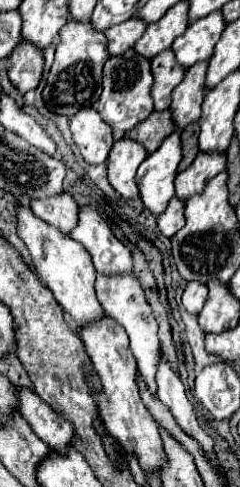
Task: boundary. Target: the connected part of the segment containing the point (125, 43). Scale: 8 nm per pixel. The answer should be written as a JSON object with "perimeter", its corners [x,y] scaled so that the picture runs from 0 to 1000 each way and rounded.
{"perimeter":[[[550,35],[542,43],[517,43],[508,51],[475,51],[475,55],[442,60],[458,113],[500,113],[508,105],[558,97],[558,88],[600,72],[608,55],[617,55],[608,43]]]}

